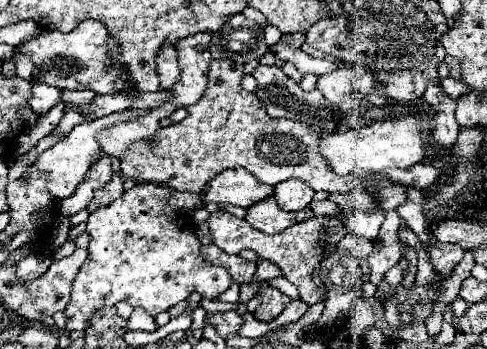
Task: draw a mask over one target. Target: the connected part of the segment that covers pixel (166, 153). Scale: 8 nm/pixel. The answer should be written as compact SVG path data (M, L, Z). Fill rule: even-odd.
M212 60L202 98L186 108L188 116L182 122L160 128L151 141L132 144L120 162L123 175L136 181L164 184L172 190L202 194L212 176L226 168L242 166L260 182L272 186L298 178L316 192L348 192L354 184L332 174L332 168L316 152L320 136L302 122L270 118L258 96L240 86L242 70L244 66L232 60ZM184 138L188 138L188 146L184 146Z

